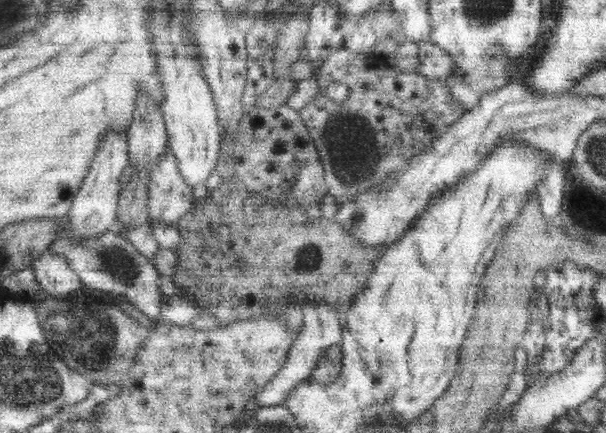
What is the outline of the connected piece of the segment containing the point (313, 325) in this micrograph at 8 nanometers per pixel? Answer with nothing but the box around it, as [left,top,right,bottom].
[253,304,343,407]

